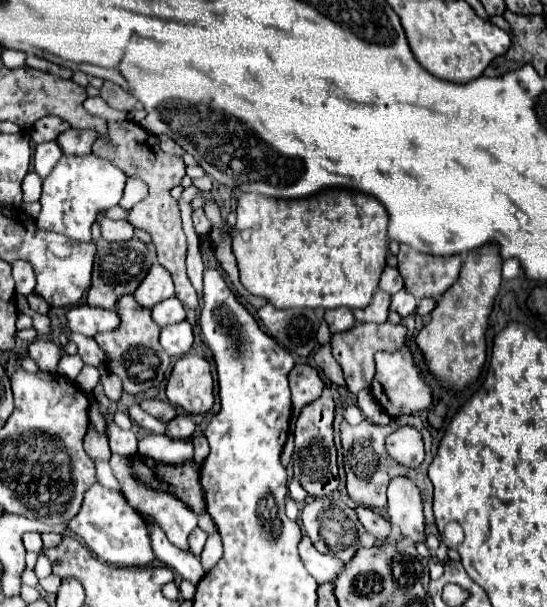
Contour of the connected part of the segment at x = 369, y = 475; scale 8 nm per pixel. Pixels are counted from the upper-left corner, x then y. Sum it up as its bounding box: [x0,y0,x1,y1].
[340,415,434,523]

